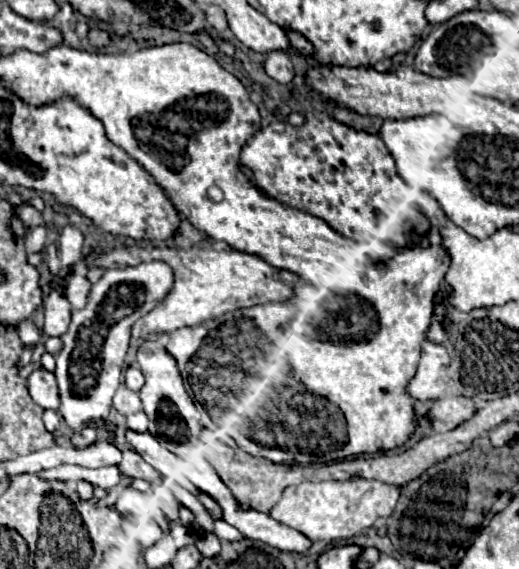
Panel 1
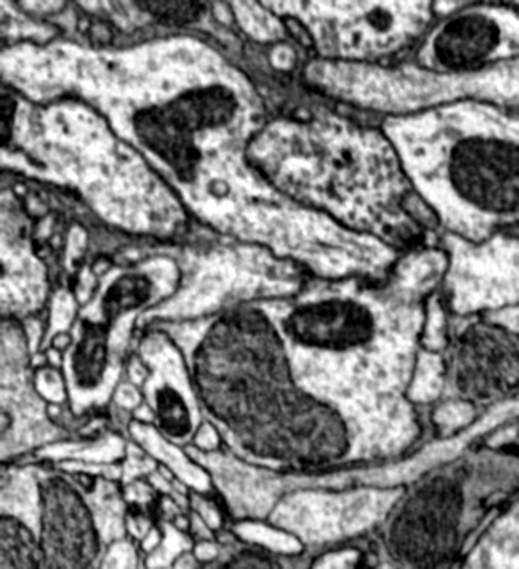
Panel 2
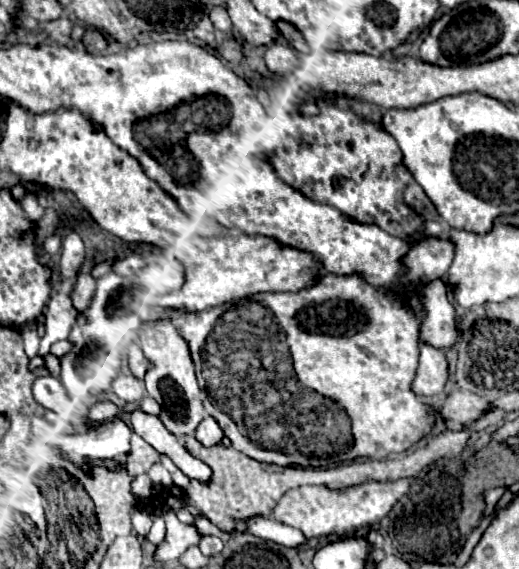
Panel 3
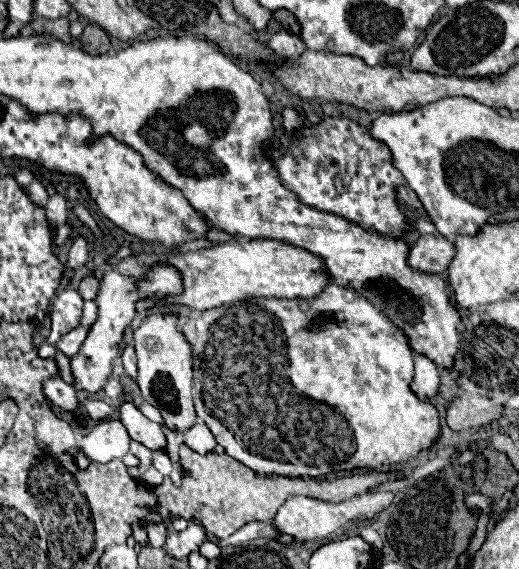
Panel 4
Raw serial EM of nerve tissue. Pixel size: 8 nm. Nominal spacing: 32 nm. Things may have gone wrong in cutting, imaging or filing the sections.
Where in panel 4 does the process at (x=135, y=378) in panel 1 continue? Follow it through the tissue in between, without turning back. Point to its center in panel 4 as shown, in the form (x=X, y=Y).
(x=129, y=359)

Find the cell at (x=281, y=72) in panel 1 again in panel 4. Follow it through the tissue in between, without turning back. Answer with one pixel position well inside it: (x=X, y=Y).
(x=287, y=45)

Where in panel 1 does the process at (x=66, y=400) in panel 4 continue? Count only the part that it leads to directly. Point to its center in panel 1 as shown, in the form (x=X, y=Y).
(x=44, y=391)

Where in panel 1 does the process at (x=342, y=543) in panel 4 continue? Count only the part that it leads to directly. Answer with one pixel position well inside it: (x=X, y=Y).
(x=338, y=565)

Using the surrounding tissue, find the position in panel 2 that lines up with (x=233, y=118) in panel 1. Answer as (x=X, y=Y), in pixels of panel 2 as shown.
(x=237, y=112)

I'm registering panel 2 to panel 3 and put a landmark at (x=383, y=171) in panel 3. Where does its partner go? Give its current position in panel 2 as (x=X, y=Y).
(x=379, y=177)

